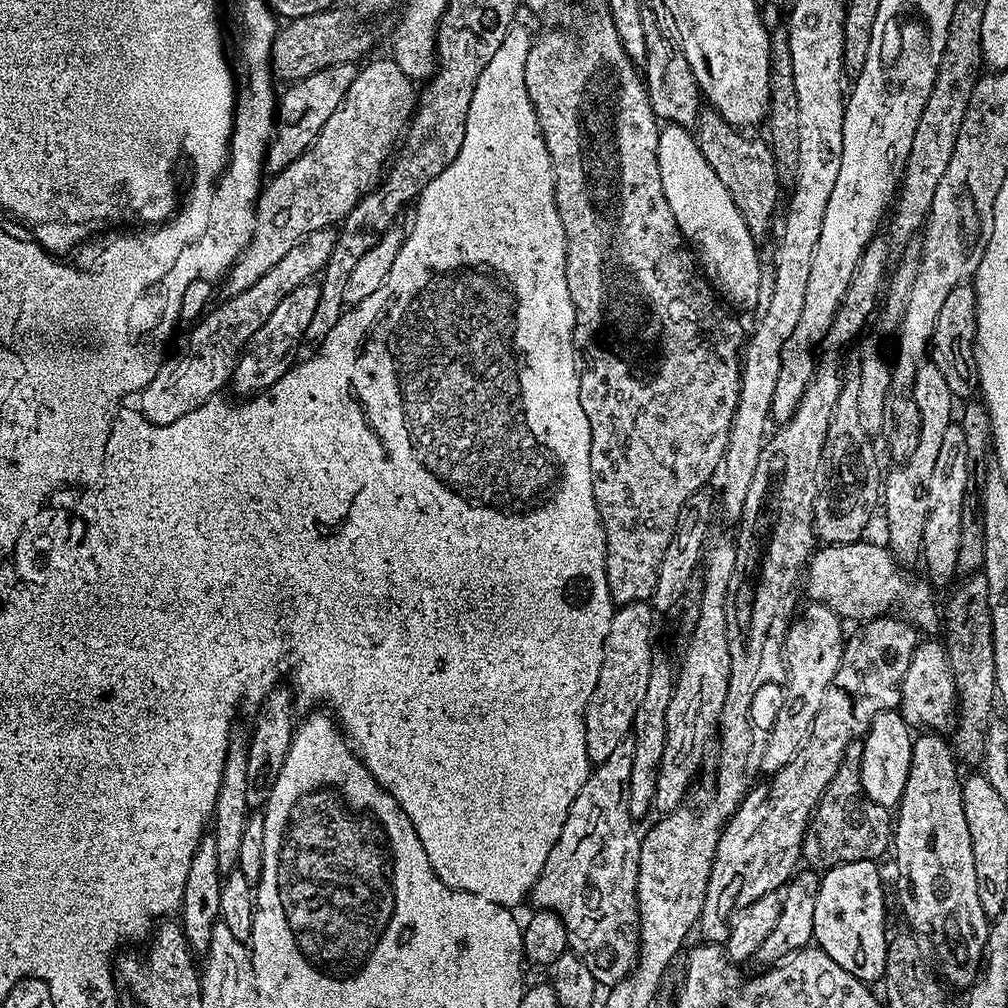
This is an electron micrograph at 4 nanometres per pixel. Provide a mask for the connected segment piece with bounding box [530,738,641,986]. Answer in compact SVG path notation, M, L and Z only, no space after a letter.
M632 739L618 742L614 754L610 754L610 758L606 758L606 762L595 765L588 774L588 780L582 786L582 790L578 790L578 798L574 798L574 802L568 811L566 822L562 826L562 834L558 834L558 842L554 842L554 850L550 850L550 858L546 858L546 866L542 870L542 874L536 879L536 885L532 887L530 893L531 903L536 903L535 907L540 910L555 912L556 917L560 919L566 926L566 934L568 935L568 947L578 958L582 958L582 962L586 962L586 967L590 969L590 974L594 974L597 985L611 986L617 984L620 980L624 980L633 971L636 958L638 955L638 945L640 942L640 915L638 914L638 902L636 901L636 887L638 886L638 858L640 857L641 837L636 836L636 832L632 829L634 819L627 808L628 791L630 790L630 770L633 769L634 742Z

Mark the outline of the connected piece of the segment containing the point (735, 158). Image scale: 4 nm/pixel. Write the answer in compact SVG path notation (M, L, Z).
M705 107L699 118L696 119L694 129L696 144L702 150L702 158L710 162L714 174L726 190L730 190L730 198L734 198L734 206L742 214L746 226L752 231L752 237L758 242L772 228L772 219L776 216L776 199L782 193L782 185L778 178L778 170L774 166L774 154L767 141L756 134L735 128L722 114Z

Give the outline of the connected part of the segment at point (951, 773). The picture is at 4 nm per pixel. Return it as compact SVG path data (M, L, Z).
M928 730L912 741L910 770L894 816L894 852L896 848L896 868L900 871L896 888L900 891L900 908L908 919L907 927L917 937L932 940L932 952L940 963L939 975L952 988L964 990L975 984L981 975L990 917L982 910L982 902L978 899L974 850L970 850L970 830L966 827L966 814L962 814L962 776L956 773L958 761L951 743L940 736L943 735Z

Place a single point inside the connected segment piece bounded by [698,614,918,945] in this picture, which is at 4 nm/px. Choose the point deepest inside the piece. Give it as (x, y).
(757, 852)

